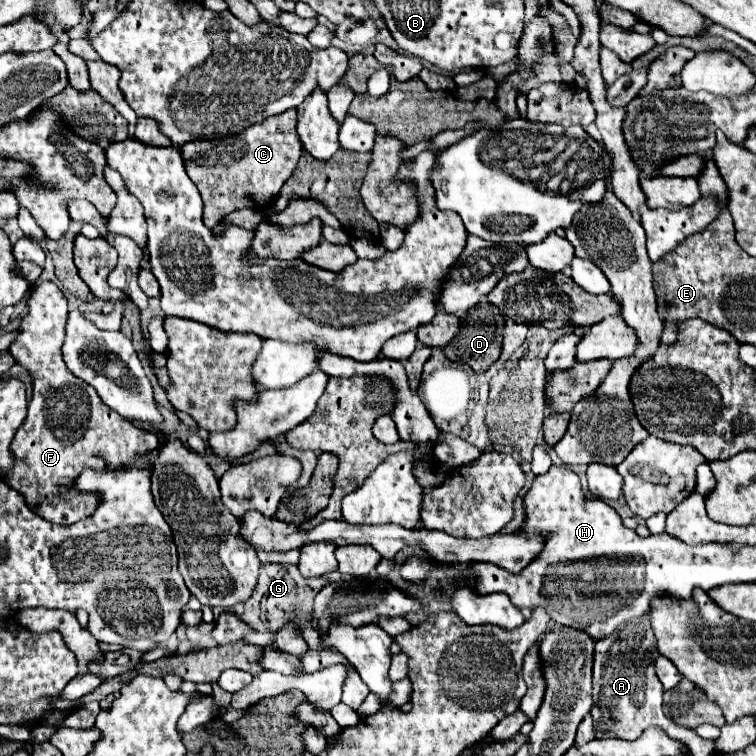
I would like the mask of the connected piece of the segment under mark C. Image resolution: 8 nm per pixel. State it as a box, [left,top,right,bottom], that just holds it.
[180,109,302,227]

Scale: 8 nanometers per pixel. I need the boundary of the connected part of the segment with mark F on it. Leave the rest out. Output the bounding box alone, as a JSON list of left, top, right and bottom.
[6,281,158,525]

